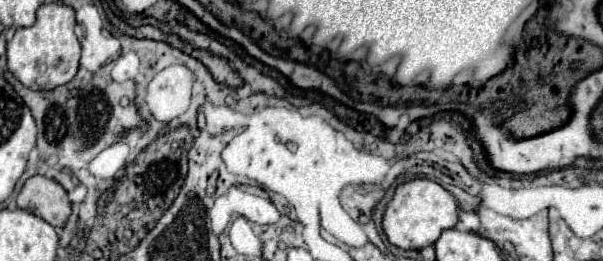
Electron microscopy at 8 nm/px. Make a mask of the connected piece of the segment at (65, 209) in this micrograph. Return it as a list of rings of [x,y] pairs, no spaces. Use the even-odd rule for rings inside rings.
[[[33,176],[23,184],[17,206],[43,218],[51,226],[65,226],[71,216],[71,202],[65,188],[45,176]]]

